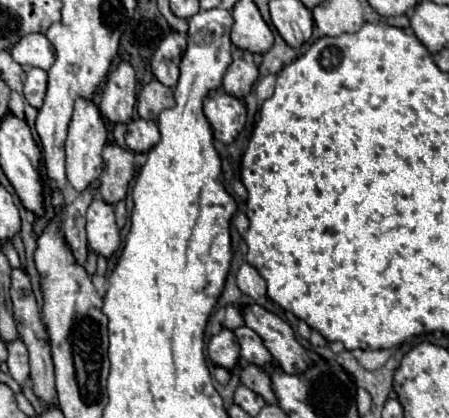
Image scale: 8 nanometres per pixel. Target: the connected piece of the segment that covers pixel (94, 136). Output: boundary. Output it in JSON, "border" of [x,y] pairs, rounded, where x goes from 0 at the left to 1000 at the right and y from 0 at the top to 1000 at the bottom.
{"border":[[[174,234],[147,330],[147,431],[169,459],[187,459],[209,431],[223,426],[232,344],[236,344],[236,301],[214,249]]]}

